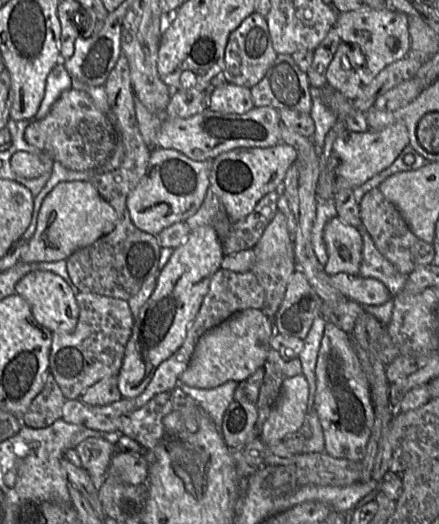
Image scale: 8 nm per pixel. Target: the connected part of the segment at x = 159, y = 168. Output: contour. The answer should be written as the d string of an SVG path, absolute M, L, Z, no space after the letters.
M152 149L145 174L130 192L127 208L133 224L140 230L158 235L163 229L186 221L200 208L210 189L212 161L195 161L174 149Z

